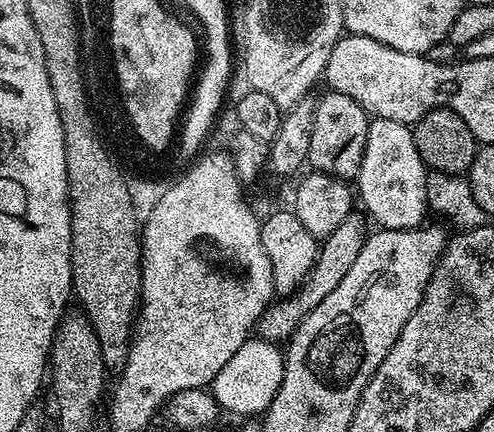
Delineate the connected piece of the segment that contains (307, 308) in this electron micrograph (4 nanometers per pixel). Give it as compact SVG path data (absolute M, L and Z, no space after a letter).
M353 213L345 217L342 225L338 225L338 229L334 229L334 233L330 233L330 237L326 237L319 244L316 252L316 263L310 269L308 276L305 277L303 285L293 294L277 298L269 306L258 324L259 338L271 341L291 339L300 322L317 307L322 301L322 297L328 296L334 289L338 289L338 285L342 285L342 277L346 277L350 265L354 265L358 253L362 253L362 245L366 238L364 223L358 215Z

